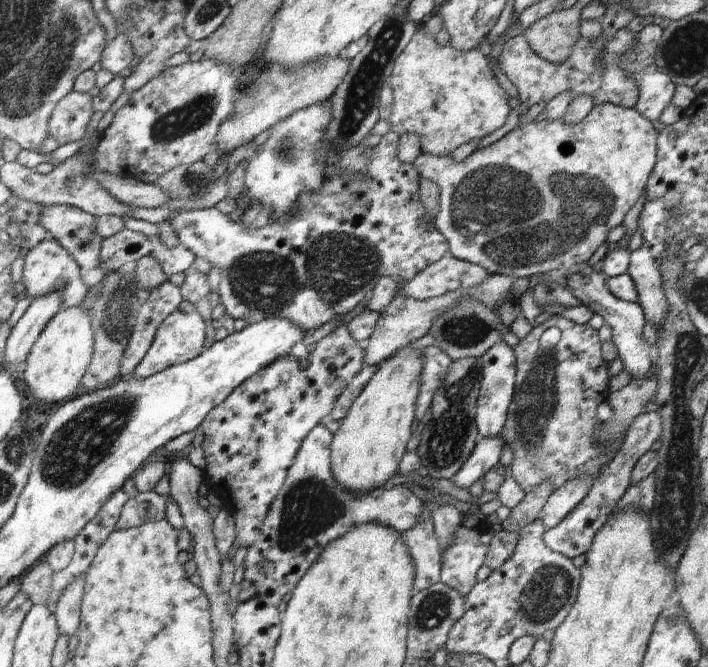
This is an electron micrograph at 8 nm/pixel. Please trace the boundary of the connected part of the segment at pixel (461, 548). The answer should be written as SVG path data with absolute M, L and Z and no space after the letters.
M461 526L455 534L455 546L449 546L443 560L441 584L459 590L465 598L473 592L477 582L477 572L487 560L487 548L493 538L491 530L481 532L479 528Z

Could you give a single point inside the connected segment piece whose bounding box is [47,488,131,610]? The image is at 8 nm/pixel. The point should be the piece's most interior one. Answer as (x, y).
(92, 539)

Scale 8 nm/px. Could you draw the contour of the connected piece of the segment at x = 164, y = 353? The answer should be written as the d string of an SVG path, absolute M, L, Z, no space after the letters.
M183 302L159 326L151 350L147 352L143 362L137 366L137 372L135 372L137 378L151 378L155 374L161 374L161 372L173 368L173 366L181 366L181 364L187 364L191 360L199 358L205 352L205 342L207 342L205 328L207 326L209 326L209 322L199 314L199 308L193 302Z

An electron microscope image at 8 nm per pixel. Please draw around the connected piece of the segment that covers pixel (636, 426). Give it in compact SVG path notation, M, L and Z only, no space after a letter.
M643 412L639 418L633 420L633 424L629 426L621 448L617 450L617 456L607 462L607 466L603 466L599 470L597 480L593 482L591 490L587 492L587 496L579 502L579 506L575 506L555 528L547 528L545 532L541 532L543 542L557 554L563 554L565 558L573 560L579 554L587 554L587 550L591 548L593 536L595 532L603 526L603 522L609 518L609 512L615 510L619 498L623 496L623 492L627 490L627 486L631 484L631 470L635 466L635 462L649 450L649 446L661 438L663 426L661 426L661 416L657 412Z

